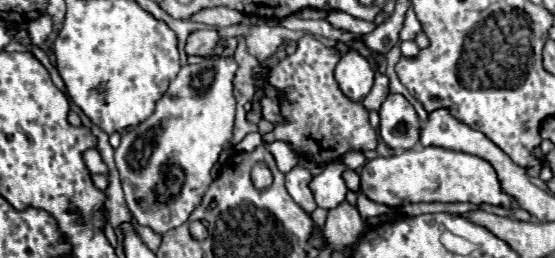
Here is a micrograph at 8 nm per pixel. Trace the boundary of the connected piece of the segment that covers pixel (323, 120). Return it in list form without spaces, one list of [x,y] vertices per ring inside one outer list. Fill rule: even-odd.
[[[308,34],[298,42],[294,54],[270,68],[270,84],[282,92],[280,110],[286,118],[286,124],[276,124],[270,134],[264,134],[266,142],[286,140],[298,154],[314,160],[320,166],[342,158],[350,150],[364,152],[376,148],[376,132],[368,122],[368,112],[362,104],[348,100],[334,80],[334,68],[338,60],[340,54],[334,48],[324,46]]]

